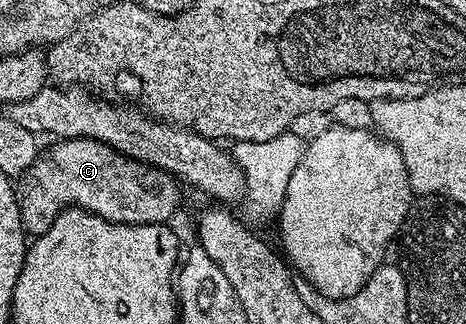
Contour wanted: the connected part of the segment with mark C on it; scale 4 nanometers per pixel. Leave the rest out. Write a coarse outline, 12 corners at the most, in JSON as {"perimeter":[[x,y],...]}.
{"perimeter":[[63,138],[16,182],[27,235],[79,206],[169,223],[178,186],[95,138]]}

